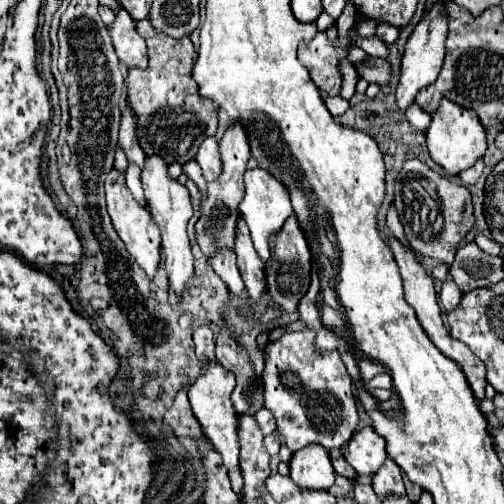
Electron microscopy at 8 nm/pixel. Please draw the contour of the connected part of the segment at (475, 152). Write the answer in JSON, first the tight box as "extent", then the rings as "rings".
{"extent":[426,100,486,176],"rings":[[[442,100],[440,108],[432,114],[432,124],[426,130],[426,144],[432,160],[440,164],[450,176],[456,176],[484,156],[486,130],[478,122],[478,116],[474,114],[474,110],[466,110],[464,106],[458,106],[450,100]]]}

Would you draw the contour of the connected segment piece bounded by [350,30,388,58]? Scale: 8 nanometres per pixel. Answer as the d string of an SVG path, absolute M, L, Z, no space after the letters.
M350 30L350 36L356 40L356 44L368 54L368 56L372 56L372 58L376 58L376 56L380 56L380 58L386 58L388 56L388 46L382 42L382 40L378 40L376 36L370 36L370 38L360 38L354 30Z

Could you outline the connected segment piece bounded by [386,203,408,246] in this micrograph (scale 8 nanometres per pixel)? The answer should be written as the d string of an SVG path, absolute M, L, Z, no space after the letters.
M393 203L389 207L386 215L386 227L390 235L398 239L402 244L404 244L404 246L407 246L408 241L404 234L404 227L400 222L400 218Z

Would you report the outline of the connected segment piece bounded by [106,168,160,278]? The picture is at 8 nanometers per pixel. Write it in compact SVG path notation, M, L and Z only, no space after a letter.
M112 168L110 174L106 176L106 202L108 202L108 214L112 218L112 224L118 232L118 236L124 240L128 252L134 256L134 260L138 262L138 266L148 274L148 278L154 276L158 264L160 264L160 234L158 234L158 226L154 226L152 218L150 218L150 210L146 210L144 204L140 204L132 192L128 190L126 182L124 182L124 172Z

